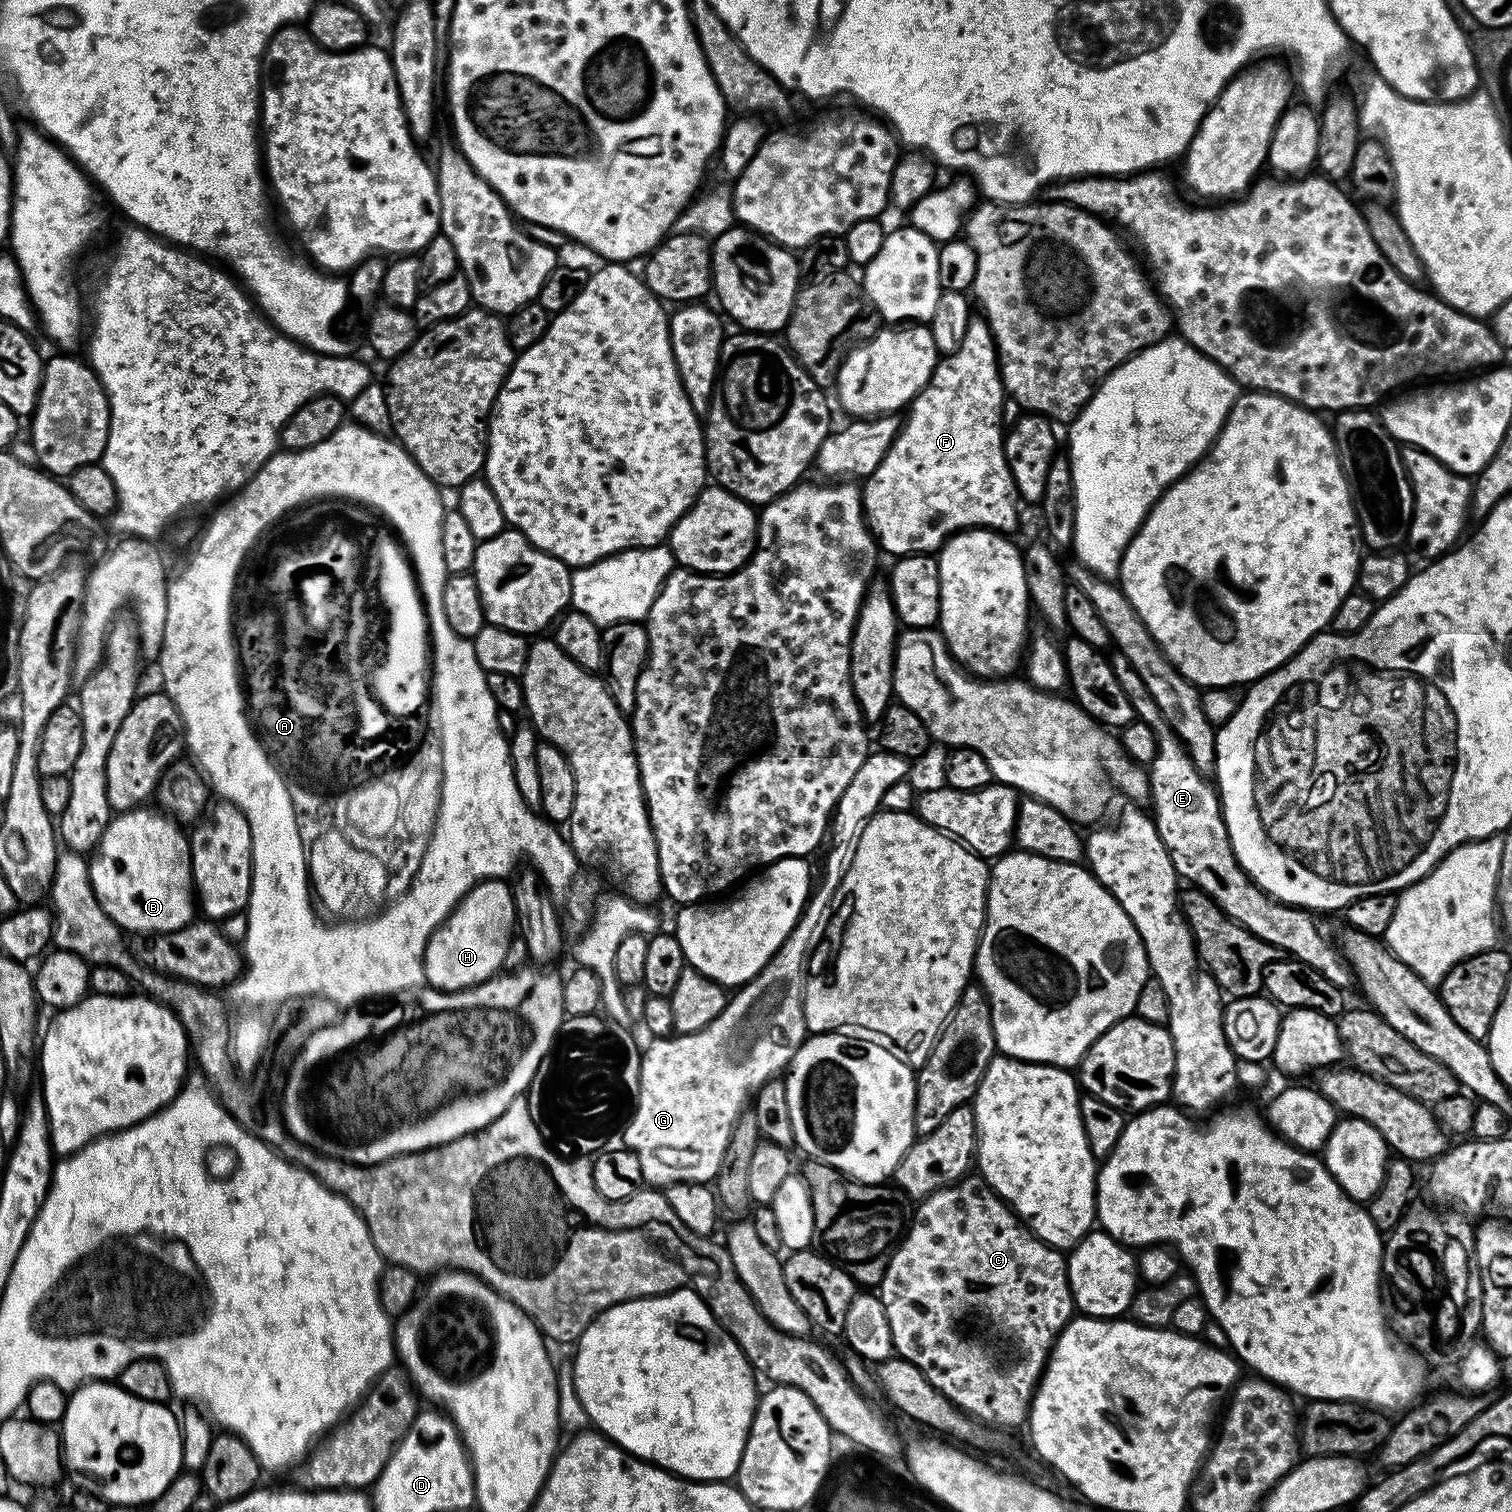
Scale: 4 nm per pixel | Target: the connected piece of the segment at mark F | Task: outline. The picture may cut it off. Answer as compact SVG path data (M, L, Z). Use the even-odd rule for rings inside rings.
M972 318L968 321L968 329L962 338L960 347L954 352L949 352L937 363L932 371L932 377L928 379L928 385L917 394L910 405L908 420L903 421L896 441L890 446L890 450L882 458L882 462L872 471L862 484L862 507L867 523L874 533L875 539L888 552L893 552L893 557L899 558L909 554L932 554L943 548L948 537L969 528L986 528L1001 534L1011 533L1011 528L1016 524L1016 504L1018 505L1018 493L1016 484L1012 481L1012 475L1008 469L1008 460L1004 456L1005 433L1000 432L1000 407L1006 401L1006 393L1003 384L1000 383L1000 365L996 358L996 344L992 340L992 332L988 328L988 321L983 318Z

